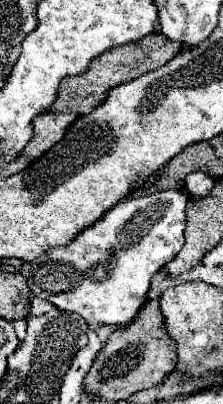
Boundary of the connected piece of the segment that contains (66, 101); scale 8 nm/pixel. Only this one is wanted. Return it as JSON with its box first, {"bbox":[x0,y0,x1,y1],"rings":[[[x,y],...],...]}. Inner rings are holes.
{"bbox":[50,34,180,114],"rings":[[[148,34],[138,42],[130,42],[112,50],[102,52],[90,62],[90,68],[78,76],[66,76],[58,86],[56,102],[50,106],[50,112],[74,112],[74,114],[88,114],[98,104],[104,102],[106,92],[122,82],[130,82],[158,66],[164,66],[168,60],[172,60],[180,52],[178,44],[166,40],[162,34]]]}

